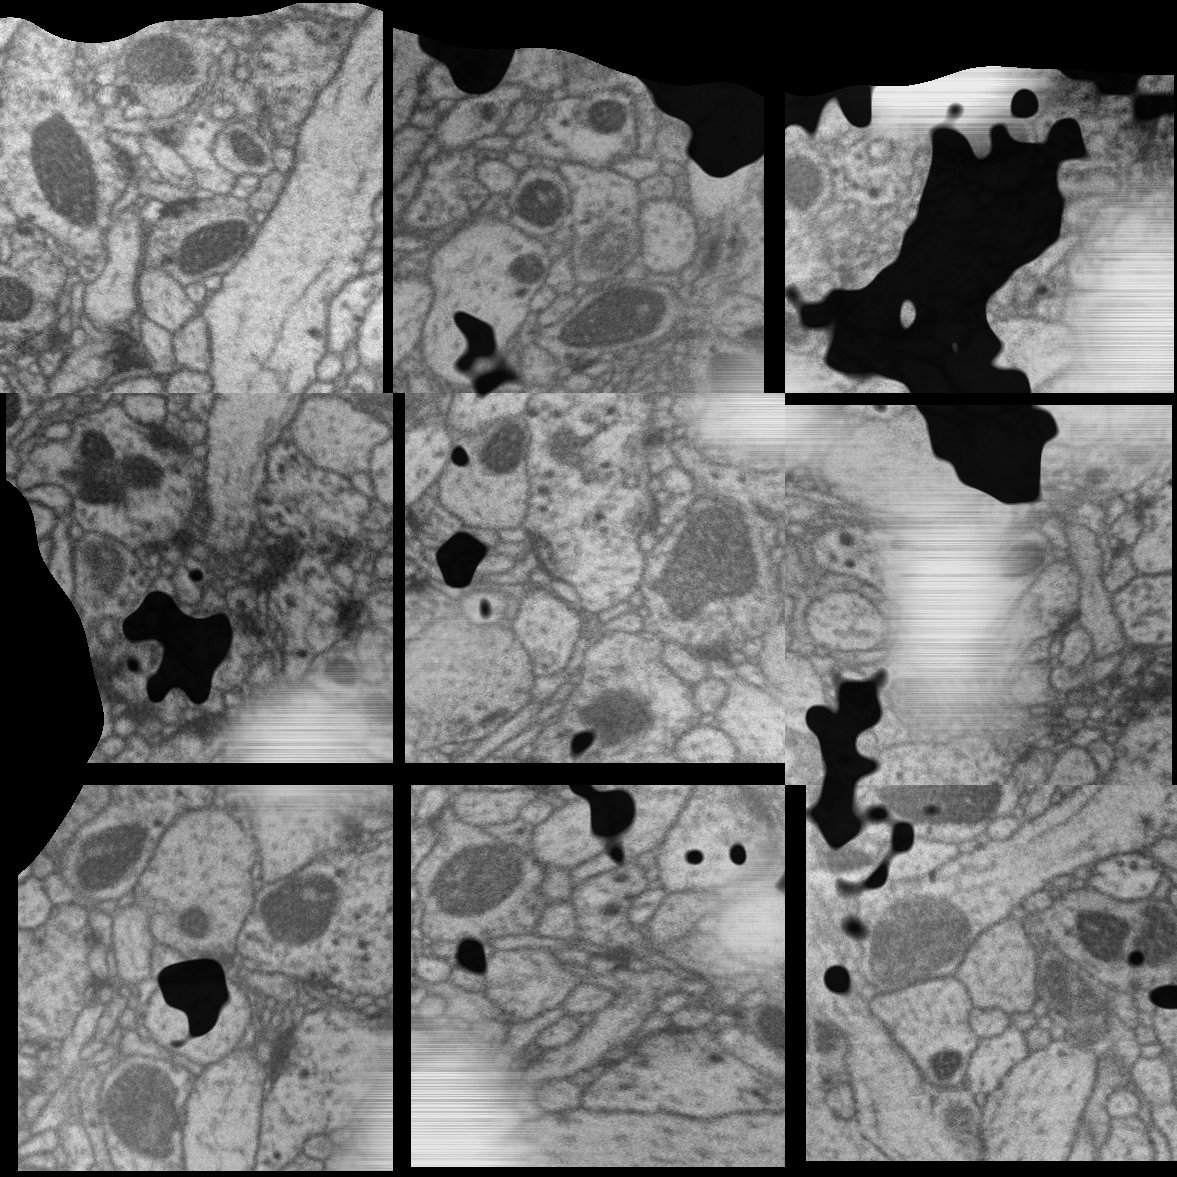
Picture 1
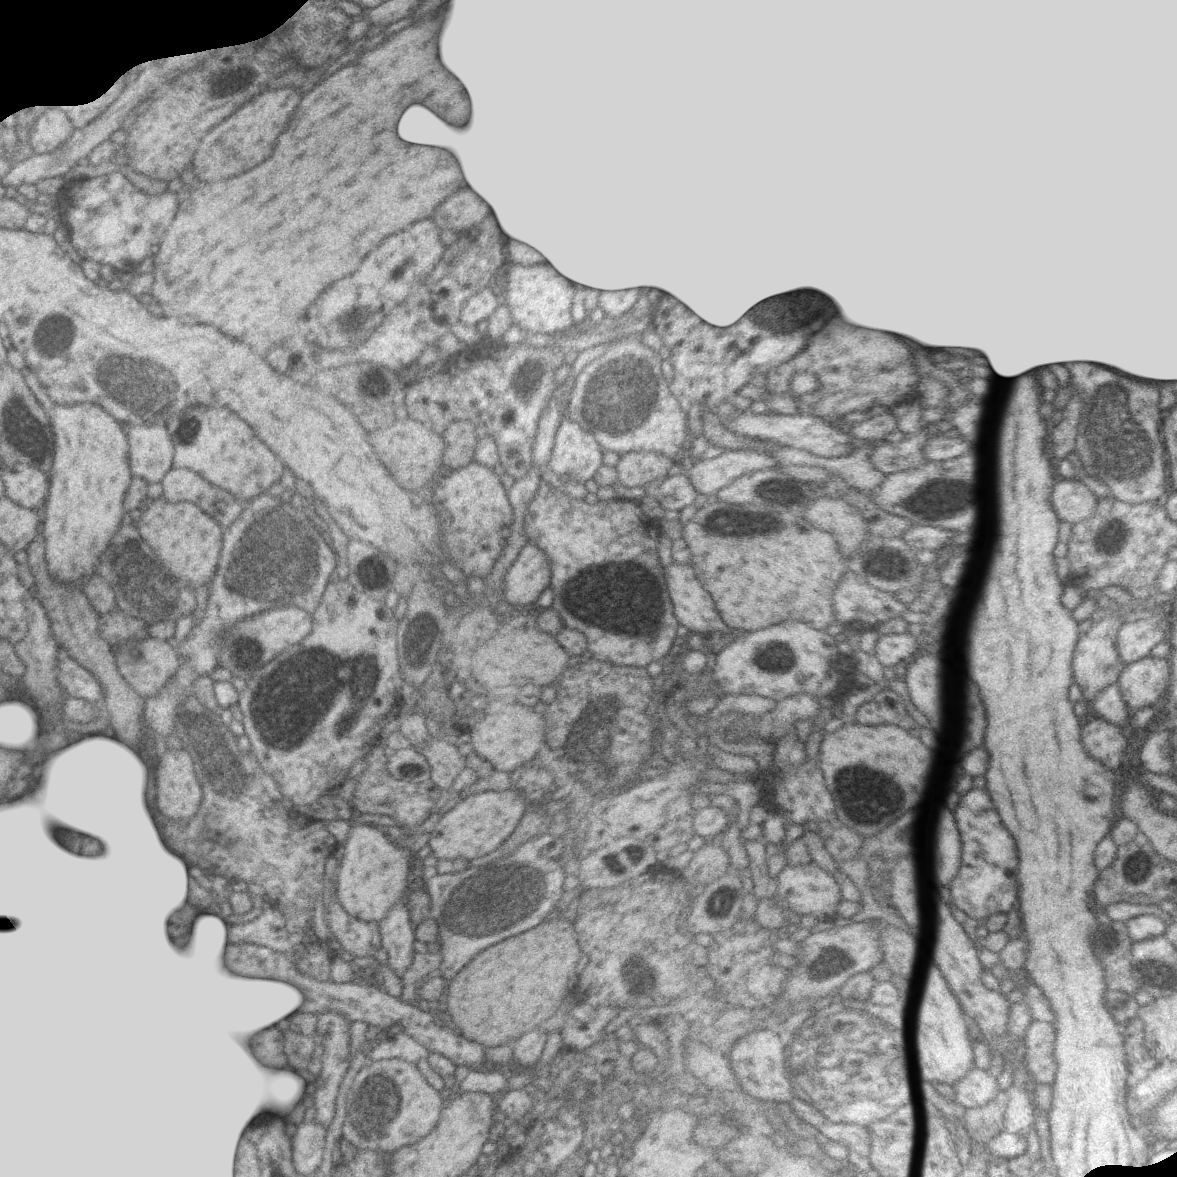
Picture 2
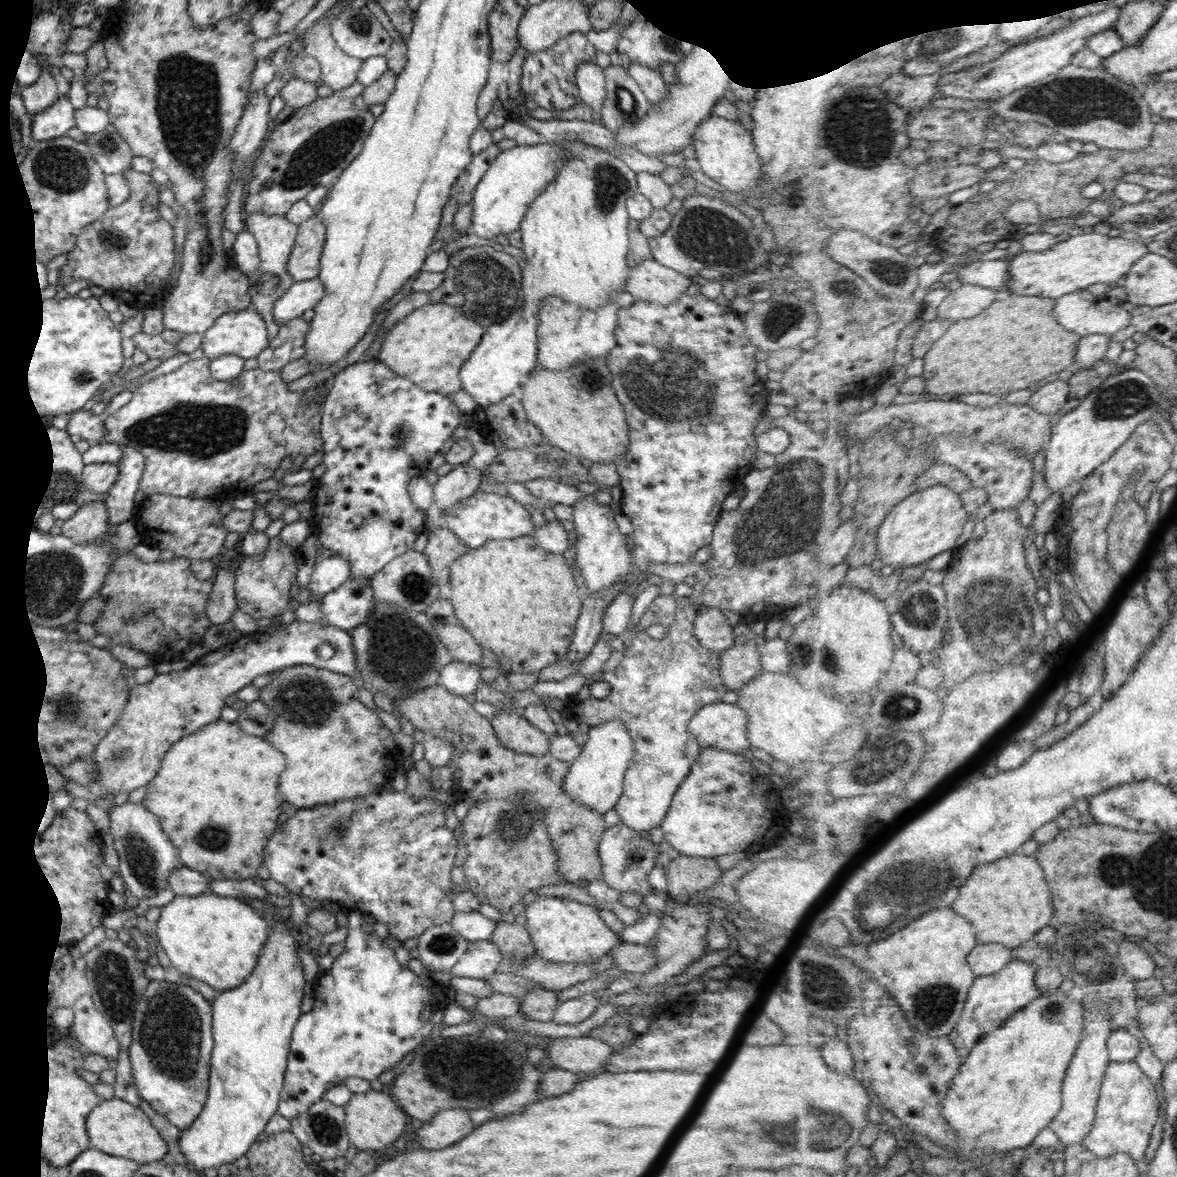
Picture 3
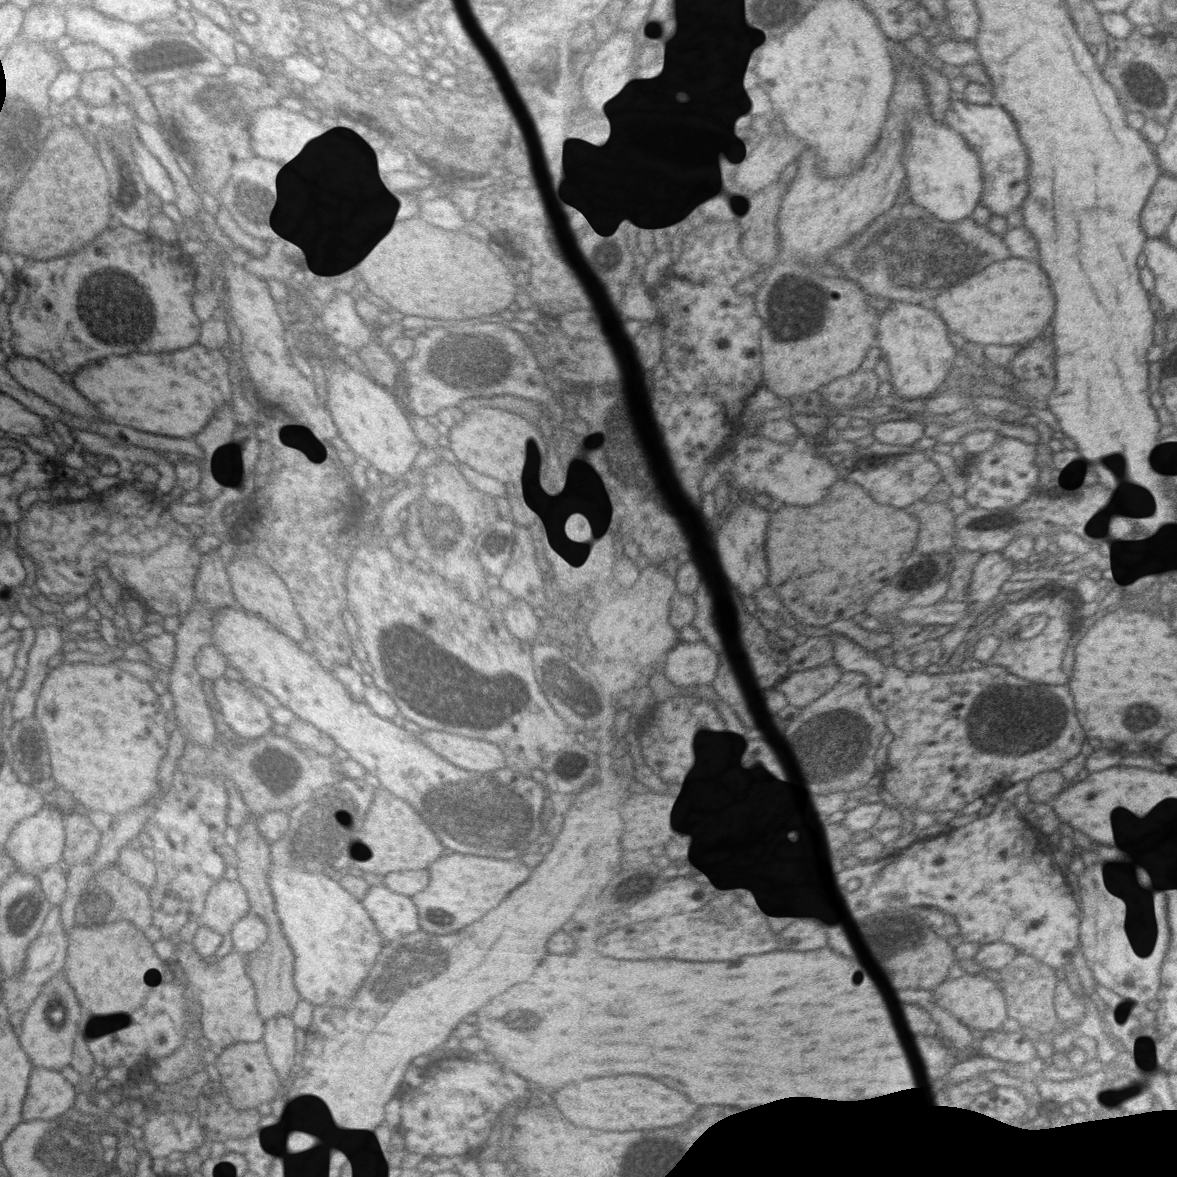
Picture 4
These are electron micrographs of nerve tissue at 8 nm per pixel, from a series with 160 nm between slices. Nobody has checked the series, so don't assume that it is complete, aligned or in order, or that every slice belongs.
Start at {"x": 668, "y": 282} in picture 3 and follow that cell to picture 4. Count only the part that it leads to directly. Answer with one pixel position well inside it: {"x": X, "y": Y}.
{"x": 764, "y": 165}

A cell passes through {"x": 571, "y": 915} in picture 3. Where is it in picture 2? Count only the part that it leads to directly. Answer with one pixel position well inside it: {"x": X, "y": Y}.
{"x": 540, "y": 296}

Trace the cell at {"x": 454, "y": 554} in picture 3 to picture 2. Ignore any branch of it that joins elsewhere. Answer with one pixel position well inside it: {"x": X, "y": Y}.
{"x": 831, "y": 514}

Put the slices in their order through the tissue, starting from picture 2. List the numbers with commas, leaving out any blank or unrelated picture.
2, 4, 1, 3

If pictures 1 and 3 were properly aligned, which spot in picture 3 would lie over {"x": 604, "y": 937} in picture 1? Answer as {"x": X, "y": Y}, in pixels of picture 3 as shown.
{"x": 629, "y": 897}

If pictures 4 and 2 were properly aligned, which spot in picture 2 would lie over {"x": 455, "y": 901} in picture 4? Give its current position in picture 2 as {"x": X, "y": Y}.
{"x": 207, "y": 446}

